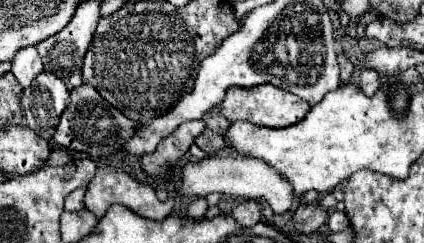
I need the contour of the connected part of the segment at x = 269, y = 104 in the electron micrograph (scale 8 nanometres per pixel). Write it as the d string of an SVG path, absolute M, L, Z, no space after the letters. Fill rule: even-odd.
M261 84L261 86L253 86L253 88L227 88L227 94L223 98L221 104L213 106L205 116L205 130L195 138L195 144L211 154L211 152L217 152L221 148L225 148L225 142L223 142L223 134L227 132L229 124L235 122L235 120L247 120L247 122L253 122L253 124L259 124L259 126L273 126L273 128L281 128L281 126L291 126L295 122L299 122L305 114L309 112L309 104L305 104L301 98L273 86L273 84Z

